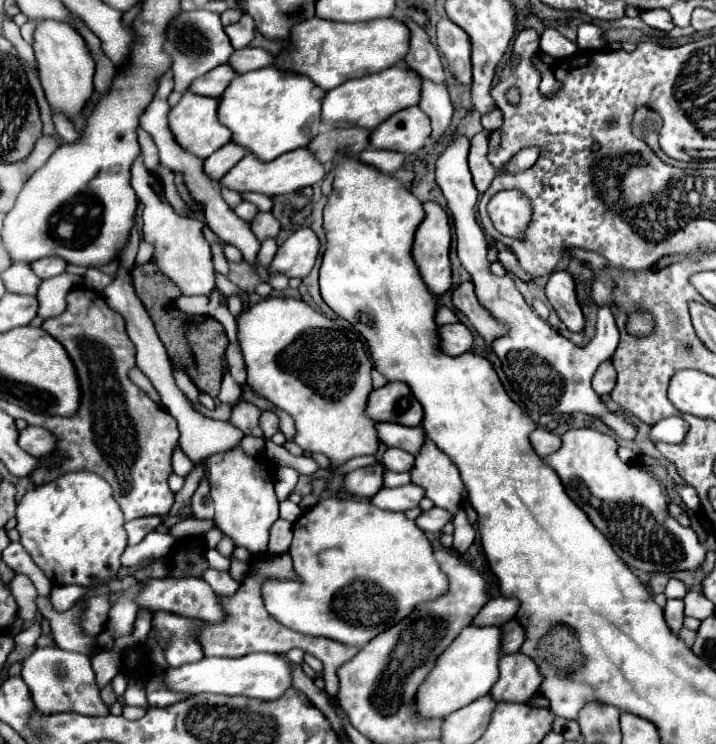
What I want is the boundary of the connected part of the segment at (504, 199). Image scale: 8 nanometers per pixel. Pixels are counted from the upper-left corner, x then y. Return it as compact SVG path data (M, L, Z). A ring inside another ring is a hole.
M508 189L494 195L488 203L488 215L494 223L494 227L512 239L520 239L530 223L532 210L530 199L518 191Z

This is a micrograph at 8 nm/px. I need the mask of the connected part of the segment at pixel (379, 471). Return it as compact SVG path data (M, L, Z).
M374 463L370 467L356 469L344 477L344 489L356 497L374 497L384 487L384 465Z

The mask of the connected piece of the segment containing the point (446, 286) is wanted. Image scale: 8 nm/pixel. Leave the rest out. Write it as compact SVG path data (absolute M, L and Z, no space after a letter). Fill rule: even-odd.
M424 203L426 217L416 231L414 261L436 295L452 289L450 269L450 227L446 211L438 203Z

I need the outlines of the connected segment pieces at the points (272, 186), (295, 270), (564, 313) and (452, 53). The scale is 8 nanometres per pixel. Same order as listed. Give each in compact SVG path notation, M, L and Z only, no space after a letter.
M294 149L286 155L280 155L274 161L262 161L258 159L254 153L248 153L238 165L234 165L224 177L222 177L222 185L230 187L234 191L256 191L256 193L264 193L268 197L274 195L286 195L286 193L294 193L302 187L310 187L314 183L318 183L324 177L324 165L318 161L318 157L314 155L312 149Z
M298 227L280 247L270 263L270 275L280 271L288 277L300 277L304 279L320 253L320 239L310 227Z
M556 271L546 283L546 297L560 321L574 333L584 331L584 315L578 305L576 281L568 271Z
M442 19L438 23L438 47L448 59L448 67L454 77L470 85L472 83L472 61L470 61L470 37L464 29L460 29L450 19Z

